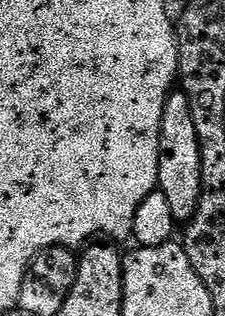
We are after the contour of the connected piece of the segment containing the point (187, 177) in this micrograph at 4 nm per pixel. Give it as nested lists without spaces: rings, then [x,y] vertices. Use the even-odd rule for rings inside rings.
[[[180,89],[169,92],[163,105],[163,121],[159,129],[159,190],[167,197],[167,209],[174,224],[184,225],[195,213],[203,189],[203,169],[199,153],[199,133],[195,133],[195,117],[191,117],[191,101]]]

